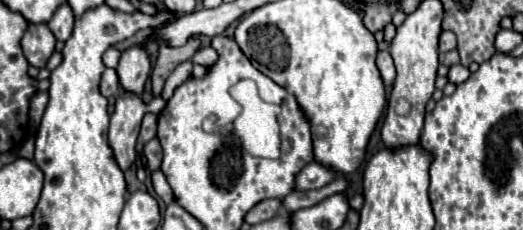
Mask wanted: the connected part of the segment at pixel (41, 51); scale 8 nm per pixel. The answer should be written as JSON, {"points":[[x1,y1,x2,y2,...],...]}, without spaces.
{"points":[[28,24,24,36,22,36,22,52,28,64,36,68,44,68,48,58,54,52,56,38,48,30,46,24]]}

